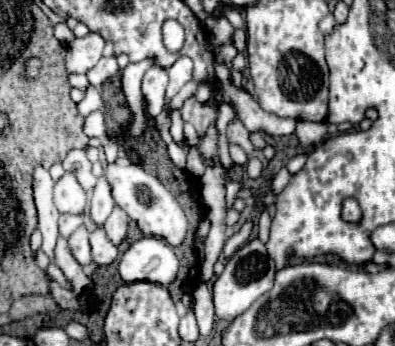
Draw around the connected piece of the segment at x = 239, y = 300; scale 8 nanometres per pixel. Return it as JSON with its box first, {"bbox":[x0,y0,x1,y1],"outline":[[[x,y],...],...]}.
{"bbox":[213,238,275,322],"outline":[[[259,238],[249,240],[245,246],[241,246],[225,264],[225,270],[217,276],[213,284],[213,304],[215,304],[215,316],[233,322],[241,312],[245,312],[261,294],[269,292],[275,278],[275,262],[269,258],[265,244]]]}

